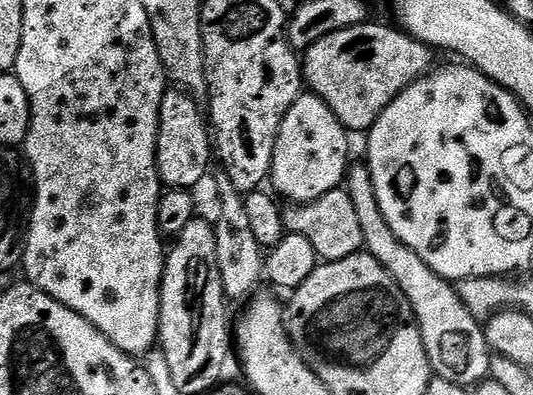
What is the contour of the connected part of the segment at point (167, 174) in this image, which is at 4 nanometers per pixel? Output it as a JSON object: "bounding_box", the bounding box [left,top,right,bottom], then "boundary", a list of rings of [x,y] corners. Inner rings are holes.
{"bounding_box":[158,87,212,191],"boundary":[[[177,87],[167,88],[164,99],[160,103],[160,123],[158,124],[158,174],[162,176],[163,186],[170,189],[190,191],[193,186],[211,172],[212,165],[212,133],[208,128],[207,118],[200,110],[199,102],[189,92]]]}

